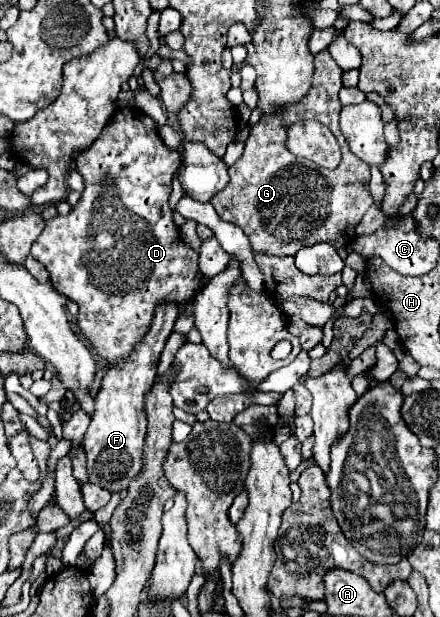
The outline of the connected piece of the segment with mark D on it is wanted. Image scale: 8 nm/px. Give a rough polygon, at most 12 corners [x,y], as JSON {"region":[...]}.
{"region":[[119,108],[31,256],[111,364],[203,286],[181,154]]}

